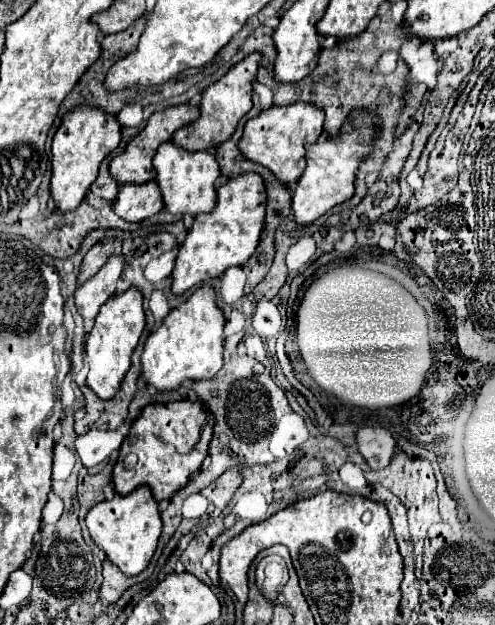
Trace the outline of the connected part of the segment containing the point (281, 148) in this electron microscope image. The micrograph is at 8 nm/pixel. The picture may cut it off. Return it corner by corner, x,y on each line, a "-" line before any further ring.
296,102
290,106
272,106
246,122
238,148
242,156
268,168
274,174
274,178
280,180
282,184
292,184
298,180
302,164
306,164
304,160
306,146
314,144
322,134
322,122
324,112
306,102

